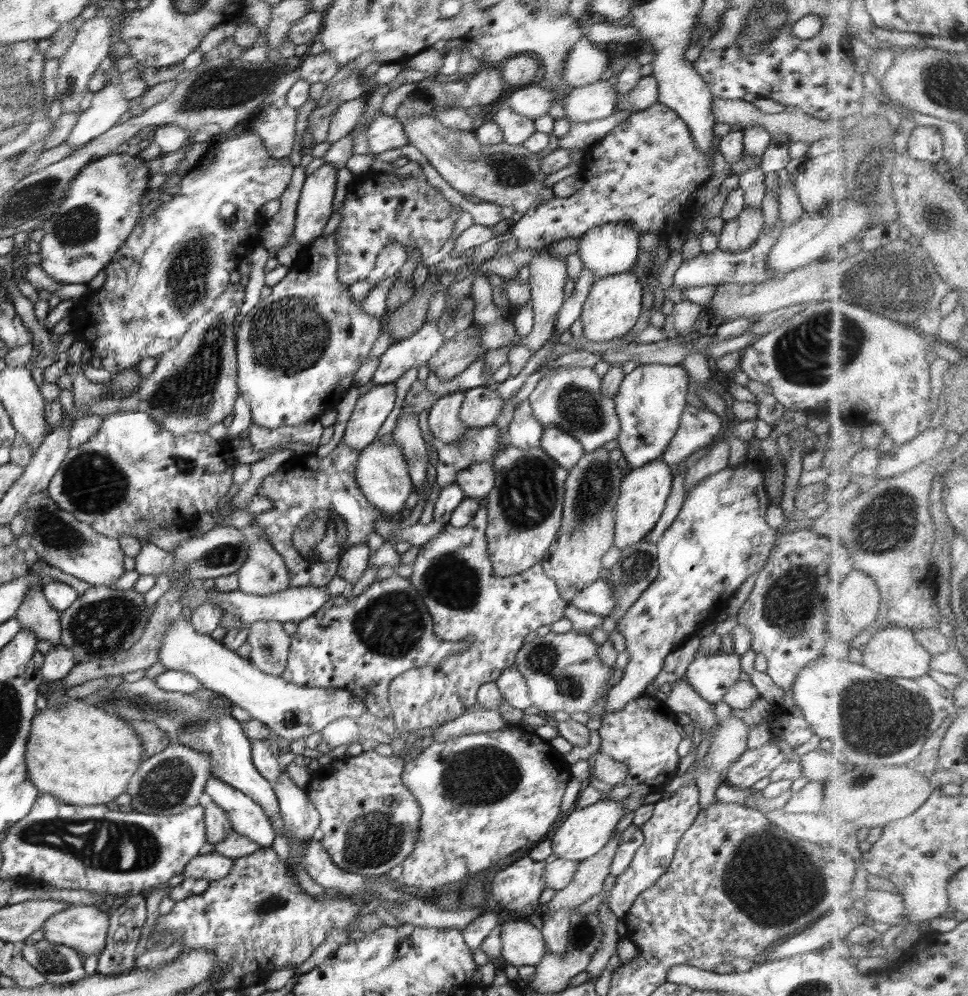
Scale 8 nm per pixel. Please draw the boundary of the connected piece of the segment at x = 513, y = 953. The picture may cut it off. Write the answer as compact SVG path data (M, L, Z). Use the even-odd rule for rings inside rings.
M512 918L501 926L504 960L514 966L536 966L544 958L547 947L541 931L528 918Z

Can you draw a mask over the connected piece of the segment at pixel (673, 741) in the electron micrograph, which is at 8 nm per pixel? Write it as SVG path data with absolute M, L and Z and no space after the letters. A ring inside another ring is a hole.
M642 694L628 701L624 708L604 711L601 716L599 751L625 764L629 770L624 780L614 784L610 797L603 796L603 799L624 803L625 815L658 798L663 792L663 784L672 780L677 771L680 760L677 750L684 731L682 725L677 724L674 712L666 706L656 696Z

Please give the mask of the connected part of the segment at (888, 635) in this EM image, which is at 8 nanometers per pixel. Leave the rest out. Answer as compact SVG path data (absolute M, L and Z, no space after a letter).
M892 626L876 630L874 637L856 654L862 662L870 668L874 668L876 672L882 672L882 674L893 676L896 679L917 679L928 675L935 655L919 641L915 629Z

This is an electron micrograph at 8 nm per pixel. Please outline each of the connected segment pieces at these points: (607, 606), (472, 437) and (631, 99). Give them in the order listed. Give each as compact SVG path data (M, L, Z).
M598 579L590 586L574 596L567 604L576 606L576 609L584 610L590 614L597 614L598 616L610 616L614 613L616 607L616 600L612 596L613 584L608 582L607 579Z
M494 424L482 428L469 428L461 440L438 445L436 483L440 490L446 484L454 484L458 472L484 461L490 461L499 450L501 434Z
M648 75L642 77L628 94L618 95L613 113L618 111L640 112L652 104L658 103L658 99L657 80L653 78L653 75Z

